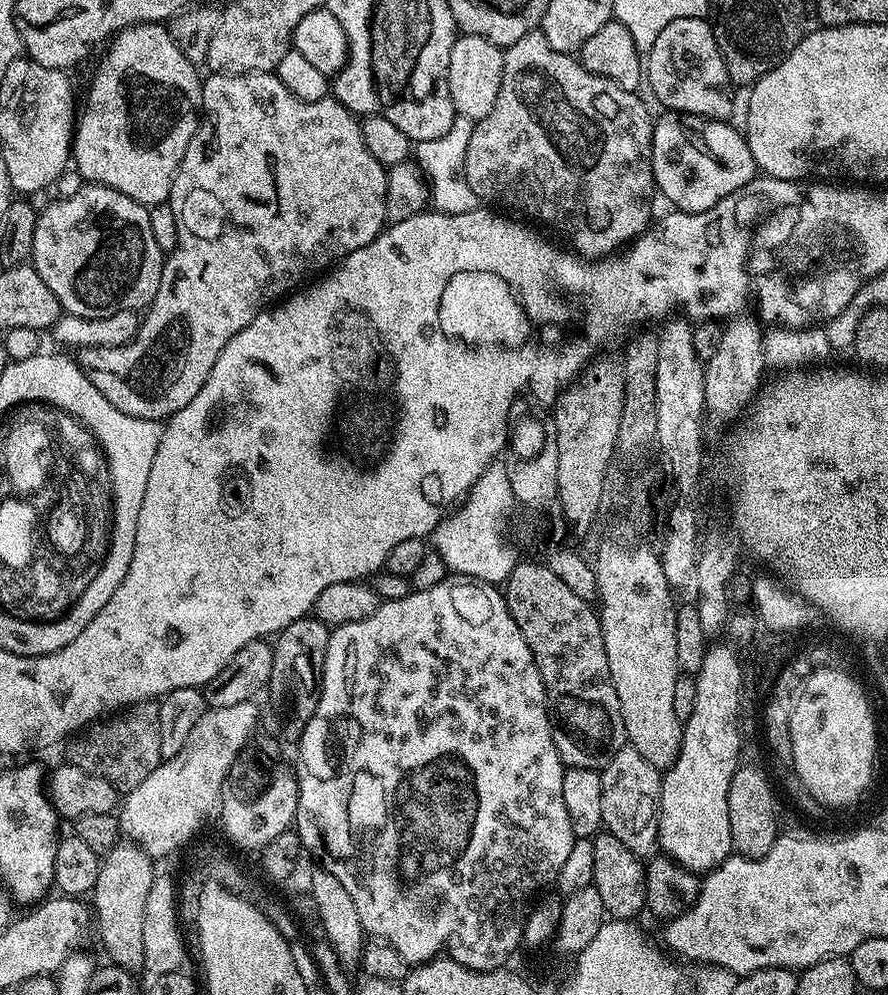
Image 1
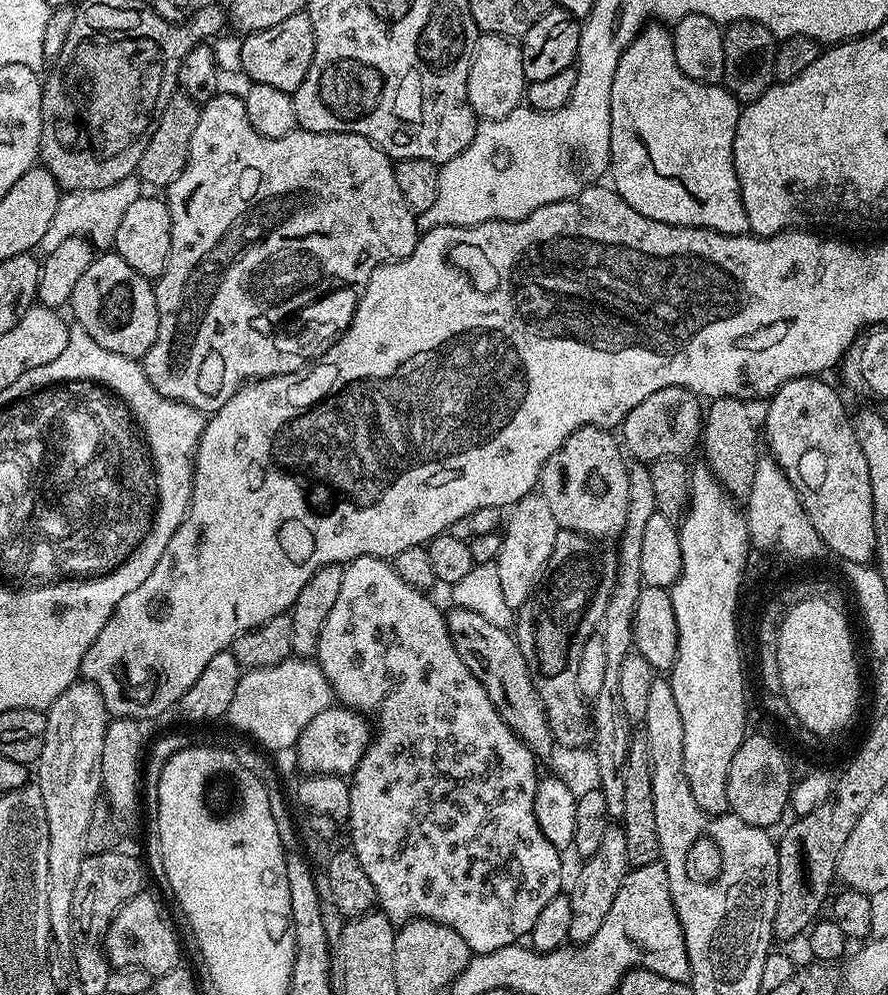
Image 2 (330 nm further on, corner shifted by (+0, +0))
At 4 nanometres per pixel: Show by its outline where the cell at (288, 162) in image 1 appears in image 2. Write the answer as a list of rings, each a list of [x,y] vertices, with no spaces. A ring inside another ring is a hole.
[[[227,90],[221,91],[201,107],[194,138],[190,138],[188,161],[182,174],[178,174],[178,178],[168,185],[166,203],[170,210],[170,258],[166,262],[166,270],[154,284],[160,315],[158,338],[154,338],[154,346],[150,346],[142,363],[146,378],[150,378],[158,394],[189,404],[205,414],[226,406],[226,402],[234,398],[236,391],[249,378],[292,376],[319,360],[350,326],[360,295],[366,282],[370,282],[373,270],[391,264],[393,260],[404,260],[412,253],[418,239],[417,217],[406,206],[406,198],[402,198],[398,182],[394,182],[393,161],[379,146],[349,132],[297,130],[282,138],[266,138],[250,126],[243,99],[239,95],[231,96]]]

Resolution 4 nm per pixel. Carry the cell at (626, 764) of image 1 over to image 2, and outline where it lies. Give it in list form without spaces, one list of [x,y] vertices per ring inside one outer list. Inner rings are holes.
[[[610,826],[602,837],[598,849],[580,865],[580,873],[576,876],[576,885],[567,893],[570,898],[570,934],[568,940],[573,945],[585,944],[598,934],[598,926],[610,914],[610,906],[614,906],[614,898],[618,898],[618,890],[622,890],[622,882],[627,878],[630,865],[626,854],[626,834],[623,827]]]

